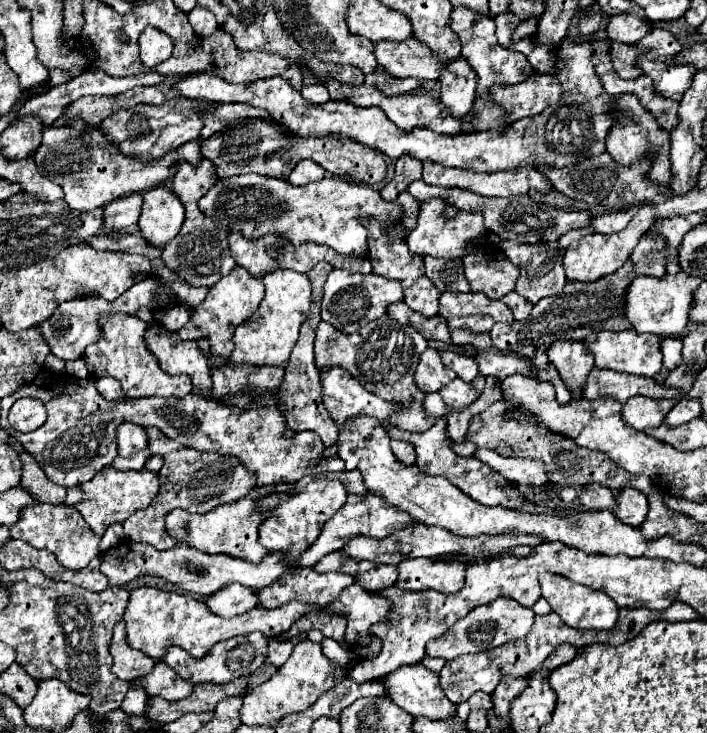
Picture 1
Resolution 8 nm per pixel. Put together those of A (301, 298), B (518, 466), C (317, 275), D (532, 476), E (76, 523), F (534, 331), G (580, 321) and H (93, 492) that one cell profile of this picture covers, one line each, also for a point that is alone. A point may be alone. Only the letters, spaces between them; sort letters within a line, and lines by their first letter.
A
B D
C
E
F G
H

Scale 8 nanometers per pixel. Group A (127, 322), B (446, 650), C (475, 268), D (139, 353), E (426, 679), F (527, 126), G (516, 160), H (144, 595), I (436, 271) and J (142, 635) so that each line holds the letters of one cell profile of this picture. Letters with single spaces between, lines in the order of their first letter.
A D
B
C
E
F G
H J
I

